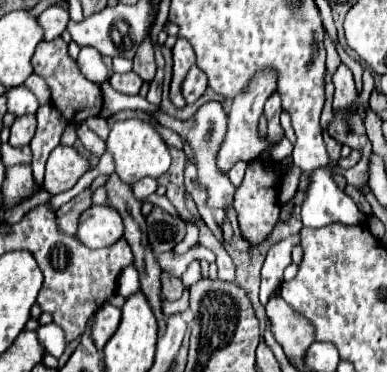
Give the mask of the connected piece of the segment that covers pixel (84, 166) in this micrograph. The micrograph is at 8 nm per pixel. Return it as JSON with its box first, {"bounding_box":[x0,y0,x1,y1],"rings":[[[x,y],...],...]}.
{"bounding_box":[43,146,88,194],"rings":[[[56,146],[46,162],[43,188],[50,194],[70,190],[88,168],[88,160],[74,148]]]}

